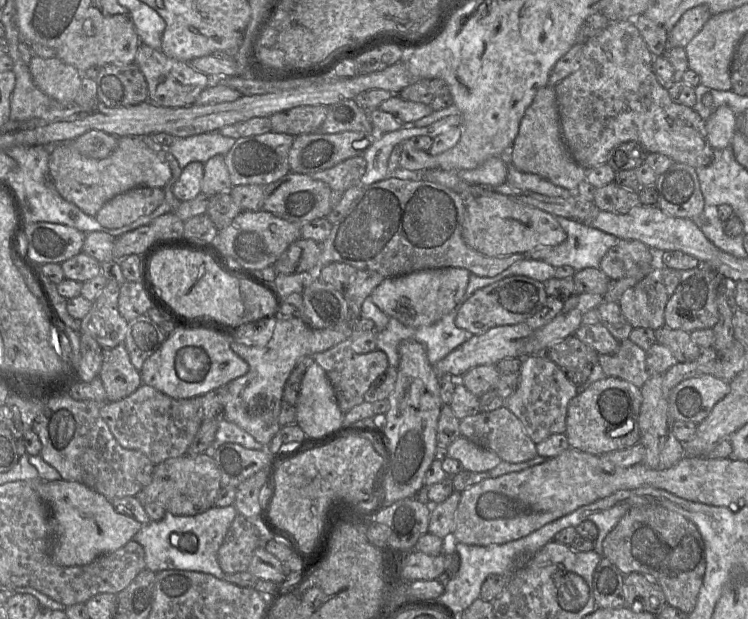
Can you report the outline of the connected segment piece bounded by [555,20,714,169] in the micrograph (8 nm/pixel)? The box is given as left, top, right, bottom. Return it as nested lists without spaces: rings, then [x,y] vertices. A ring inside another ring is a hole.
[[[633,20],[611,21],[607,25],[607,27],[603,29],[600,33],[589,38],[585,43],[583,43],[580,57],[580,67],[575,72],[573,72],[568,77],[564,78],[562,81],[555,85],[560,114],[560,127],[562,138],[572,158],[581,167],[585,169],[590,169],[602,164],[606,164],[611,150],[617,145],[628,141],[634,141],[639,143],[648,153],[654,152],[664,154],[670,157],[674,162],[687,164],[694,169],[707,166],[712,162],[714,156],[714,149],[710,145],[707,138],[705,129],[706,120],[702,119],[700,115],[696,111],[694,111],[693,108],[682,104],[677,104],[672,101],[669,96],[668,90],[664,88],[657,80],[652,66],[654,57],[656,56],[654,56],[650,52],[646,42],[641,36]]]

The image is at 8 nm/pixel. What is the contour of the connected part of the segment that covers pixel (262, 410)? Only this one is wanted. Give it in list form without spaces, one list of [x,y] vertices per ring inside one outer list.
[[[282,317],[274,320],[273,324],[272,336],[263,346],[238,343],[240,330],[230,340],[232,350],[248,363],[249,370],[226,384],[226,404],[222,411],[222,418],[238,425],[264,447],[269,445],[281,428],[279,414],[284,385],[298,361],[332,348],[349,339],[354,332],[353,325],[339,325],[333,329],[312,328],[299,317]]]

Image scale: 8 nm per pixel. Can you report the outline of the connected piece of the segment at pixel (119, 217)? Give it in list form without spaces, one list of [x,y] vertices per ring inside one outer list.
[[[135,187],[106,202],[95,218],[103,227],[121,228],[151,214],[164,200],[165,190],[162,188]]]

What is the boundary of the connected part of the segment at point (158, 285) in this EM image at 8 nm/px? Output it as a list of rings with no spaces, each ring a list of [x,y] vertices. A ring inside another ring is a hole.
[[[183,249],[163,250],[151,259],[149,275],[160,297],[182,315],[208,315],[231,323],[239,321],[244,313],[239,278],[206,254]]]

